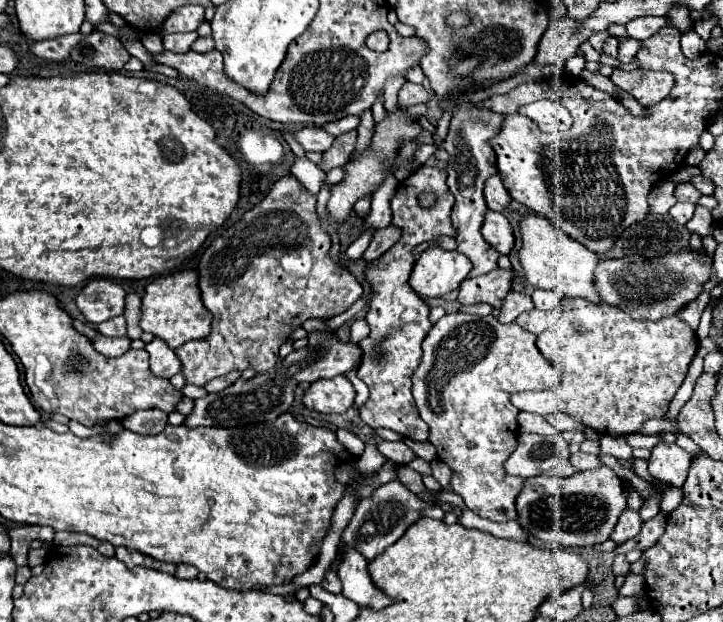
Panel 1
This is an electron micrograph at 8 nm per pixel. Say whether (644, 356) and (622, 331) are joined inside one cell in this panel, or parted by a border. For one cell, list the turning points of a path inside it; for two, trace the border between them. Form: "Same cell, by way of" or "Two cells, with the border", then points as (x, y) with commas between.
Same cell, by way of (633, 327)

